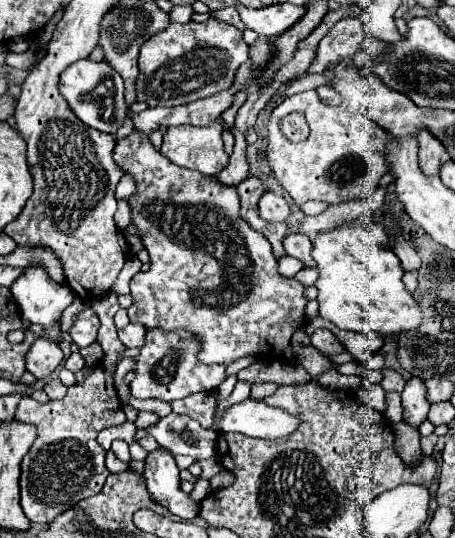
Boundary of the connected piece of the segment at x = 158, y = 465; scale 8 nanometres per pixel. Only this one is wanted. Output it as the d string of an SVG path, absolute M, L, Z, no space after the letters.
M157 448L155 452L149 452L145 460L143 478L145 478L145 488L149 490L153 502L165 506L171 514L183 520L193 520L195 516L199 516L201 504L191 500L181 490L179 468L169 450Z

